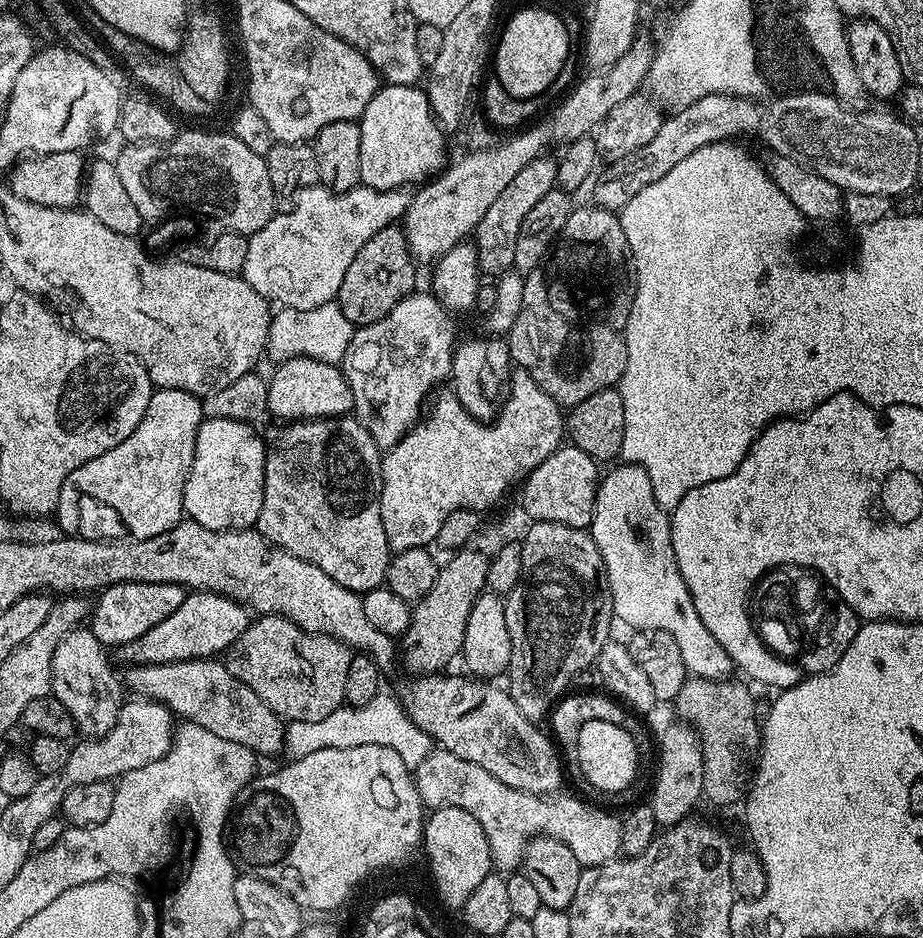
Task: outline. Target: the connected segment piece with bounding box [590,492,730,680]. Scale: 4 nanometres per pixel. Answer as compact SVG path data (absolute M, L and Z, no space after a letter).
M644 492L644 500L596 500L596 509L594 510L594 518L590 525L590 531L594 542L600 551L600 557L604 559L604 574L606 583L612 601L612 610L617 621L620 620L624 624L629 624L629 629L639 630L642 628L653 628L654 630L666 630L666 634L674 634L674 642L678 642L678 651L682 654L682 662L686 662L686 670L693 677L701 680L723 680L727 668L730 668L729 661L724 655L722 646L718 642L718 638L714 638L714 634L710 634L710 630L706 630L706 625L702 623L702 618L698 618L698 610L694 610L694 602L690 598L690 590L686 586L686 582L682 578L682 574L678 570L678 562L674 558L674 546L672 545L672 522L669 513L662 510L662 506L658 506L658 502L654 498L654 492Z

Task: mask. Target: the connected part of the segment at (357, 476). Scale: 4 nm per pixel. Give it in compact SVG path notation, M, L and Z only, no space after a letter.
M355 415L280 422L268 432L264 450L264 493L255 527L271 544L318 566L334 582L361 594L381 587L388 575L390 549L382 526L382 450Z

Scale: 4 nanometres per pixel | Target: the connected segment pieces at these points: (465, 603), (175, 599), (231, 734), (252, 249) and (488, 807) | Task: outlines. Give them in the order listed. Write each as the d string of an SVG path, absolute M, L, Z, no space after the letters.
M472 546L457 551L454 558L439 565L434 586L426 590L422 599L415 601L411 609L412 617L408 629L399 641L398 648L402 653L402 664L409 668L412 674L436 674L452 659L457 659L458 650L464 647L466 618L470 618L470 606L479 598L486 588L486 570L489 557L475 552Z
M126 582L103 589L90 608L90 627L94 638L105 646L119 646L142 638L150 626L158 626L162 618L170 618L182 606L186 589L180 584L155 584L154 582Z
M219 659L134 664L123 670L122 683L133 697L165 704L181 721L202 726L210 734L218 734L218 738L238 740L261 757L285 751L285 721L249 685L228 672Z
M323 186L303 188L302 191L296 193L294 197L294 203L296 205L289 212L281 211L279 214L273 216L270 222L266 222L266 226L262 226L262 230L258 230L253 236L248 237L246 266L242 273L243 278L250 287L258 290L258 294L262 294L269 302L276 306L297 308L298 310L314 310L314 306L333 303L340 295L342 278L346 278L346 270L350 270L350 262L354 262L358 250L362 250L362 246L366 246L366 242L370 242L370 238L374 238L374 234L378 234L378 230L382 230L387 224L396 224L403 217L404 211L408 209L409 199L409 193L404 190L379 192L376 188L357 186L348 192L332 192L329 188Z
M442 747L422 758L422 762L414 768L414 779L420 800L429 809L461 808L466 810L466 814L474 814L474 818L478 818L478 826L482 826L486 842L490 842L492 863L497 869L519 869L524 863L528 843L535 836L552 836L570 846L574 858L578 858L582 866L609 864L621 855L621 817L611 816L576 796L535 796L514 790L514 786L498 782L498 778L482 770L482 766L474 766L474 762L466 762L466 758L458 758L458 754L450 754Z

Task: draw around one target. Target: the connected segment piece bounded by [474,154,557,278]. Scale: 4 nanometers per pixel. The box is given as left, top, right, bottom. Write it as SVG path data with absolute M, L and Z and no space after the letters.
M541 154L535 160L531 160L518 175L502 190L502 195L496 199L486 210L486 218L476 227L474 243L480 271L485 277L499 278L505 272L513 271L514 245L518 242L518 230L522 230L522 222L526 222L526 214L541 200L545 194L557 187L556 180L557 161L548 157L548 154Z

